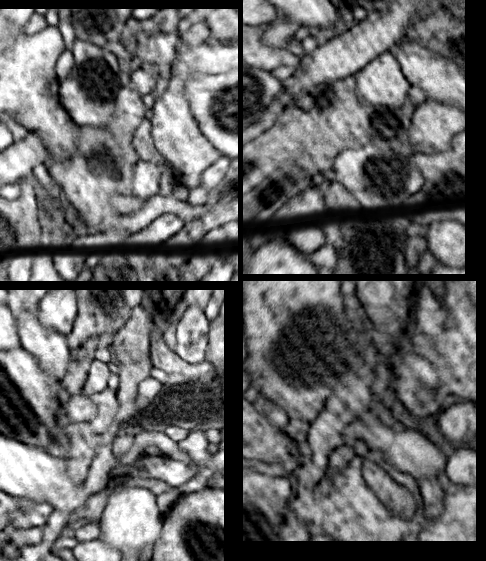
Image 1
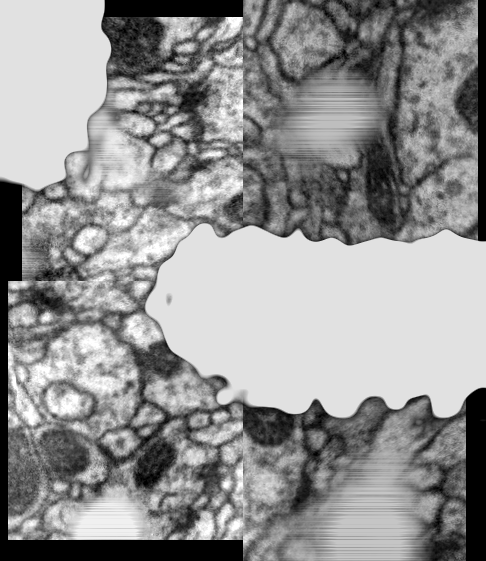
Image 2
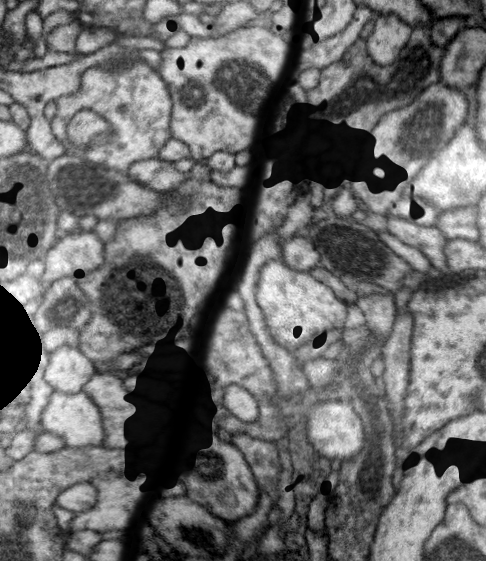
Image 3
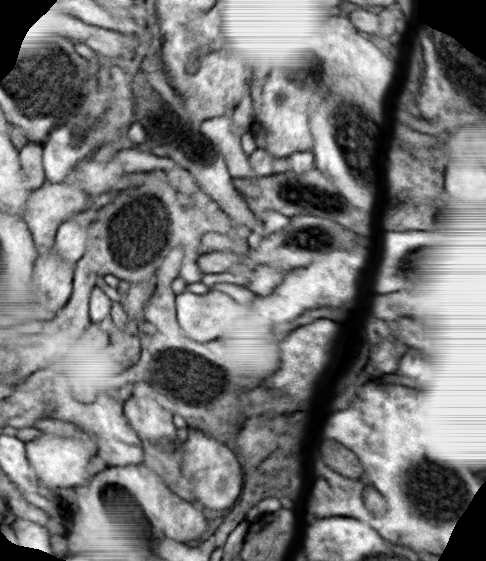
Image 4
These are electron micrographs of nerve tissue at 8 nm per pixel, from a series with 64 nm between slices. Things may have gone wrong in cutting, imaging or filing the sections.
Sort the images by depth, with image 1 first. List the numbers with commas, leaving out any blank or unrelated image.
1, 4, 3, 2

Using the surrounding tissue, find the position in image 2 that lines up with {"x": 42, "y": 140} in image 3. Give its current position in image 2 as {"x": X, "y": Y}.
{"x": 24, "y": 409}

